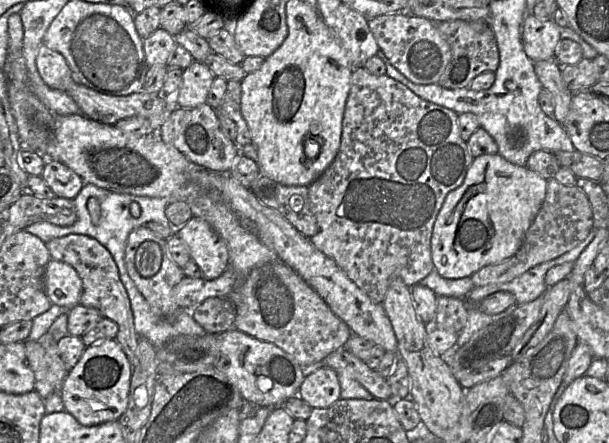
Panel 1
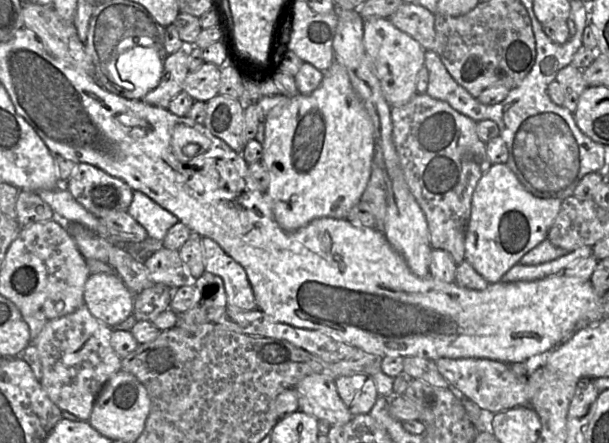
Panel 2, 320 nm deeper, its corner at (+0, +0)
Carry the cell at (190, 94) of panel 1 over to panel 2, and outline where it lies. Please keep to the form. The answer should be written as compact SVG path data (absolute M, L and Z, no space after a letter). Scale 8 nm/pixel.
M204 63L197 71L189 72L184 80L183 91L195 101L207 102L219 95L220 68Z

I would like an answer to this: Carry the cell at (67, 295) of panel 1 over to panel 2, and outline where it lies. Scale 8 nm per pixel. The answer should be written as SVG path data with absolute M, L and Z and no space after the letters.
M91 273L83 298L95 318L115 327L132 315L134 295L118 275Z

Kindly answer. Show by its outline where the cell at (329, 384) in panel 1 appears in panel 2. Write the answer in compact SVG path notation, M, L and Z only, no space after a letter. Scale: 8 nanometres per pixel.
M370 375L341 376L334 382L340 398L354 416L368 414L379 396L375 382Z

